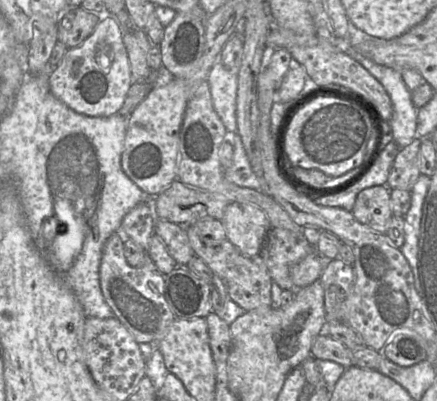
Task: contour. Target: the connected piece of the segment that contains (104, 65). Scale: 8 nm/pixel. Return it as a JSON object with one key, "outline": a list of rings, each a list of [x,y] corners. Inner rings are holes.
{"outline":[[[114,16],[101,20],[93,33],[78,47],[70,48],[49,74],[51,93],[77,113],[91,117],[108,117],[119,112],[133,83],[123,29]]]}

